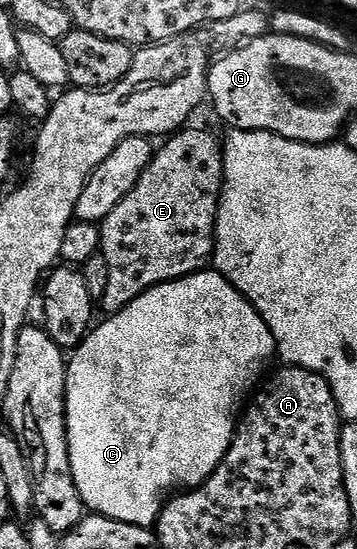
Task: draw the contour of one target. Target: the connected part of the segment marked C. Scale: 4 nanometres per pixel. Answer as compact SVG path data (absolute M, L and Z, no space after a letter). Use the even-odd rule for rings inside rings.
M204 268L194 274L186 274L185 277L172 282L162 282L160 286L155 286L152 290L147 290L141 296L137 296L137 300L133 300L124 310L110 315L106 319L108 322L103 322L100 326L98 323L87 337L74 347L72 354L75 355L72 358L70 355L67 362L67 396L65 399L67 404L65 415L67 420L67 457L65 461L69 467L69 478L73 483L74 493L88 511L118 522L128 522L134 526L154 527L159 520L159 513L163 511L165 499L176 492L194 490L196 486L203 485L213 471L219 467L225 452L231 447L237 425L235 401L243 397L246 399L248 397L247 389L251 385L254 387L264 377L263 365L270 360L271 354L273 358L276 348L265 320L251 307L251 303L235 289L230 277L224 276L222 273L219 274L214 274L210 268Z

